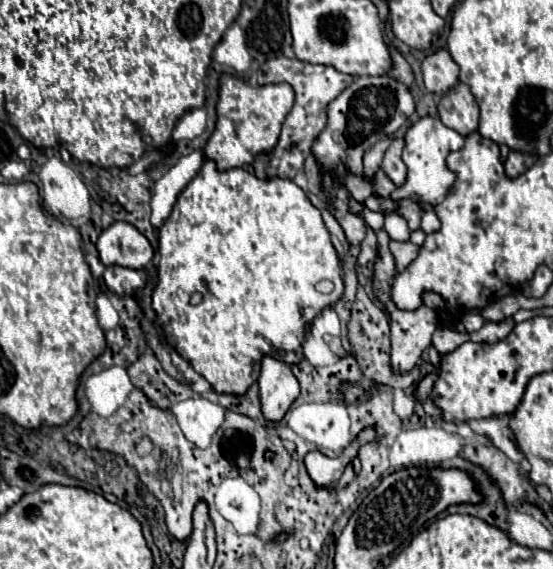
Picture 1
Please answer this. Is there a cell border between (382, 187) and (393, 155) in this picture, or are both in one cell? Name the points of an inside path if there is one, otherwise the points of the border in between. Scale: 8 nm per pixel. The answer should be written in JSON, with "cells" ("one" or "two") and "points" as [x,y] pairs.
{"cells":"two","points":[[381,168],[385,175],[397,186]]}

